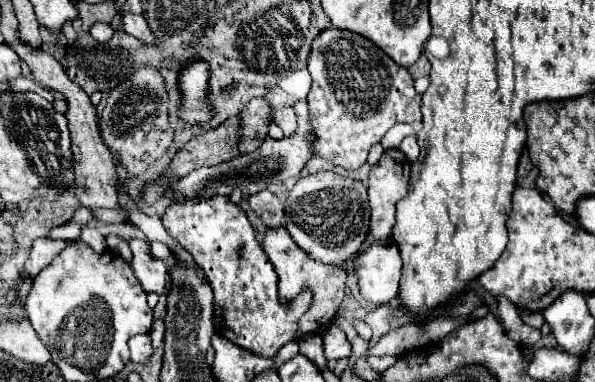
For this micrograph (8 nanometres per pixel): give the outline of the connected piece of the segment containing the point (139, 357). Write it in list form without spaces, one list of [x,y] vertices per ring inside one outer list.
[[[138,334],[130,338],[130,352],[132,352],[132,362],[134,364],[146,364],[150,360],[150,356],[154,354],[154,348],[150,344],[150,336],[148,334]]]

